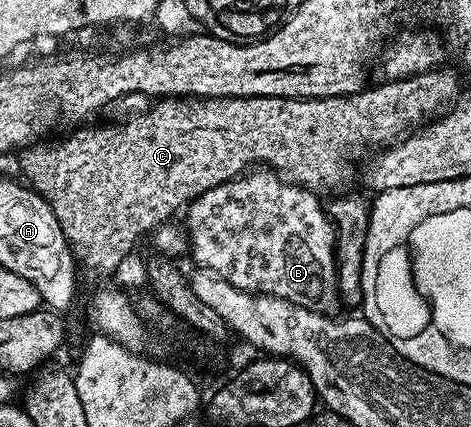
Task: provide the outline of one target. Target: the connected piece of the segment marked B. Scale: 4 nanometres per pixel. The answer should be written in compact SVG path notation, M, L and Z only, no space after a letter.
M256 168L245 173L239 178L233 178L231 182L222 184L210 192L206 192L195 202L187 207L188 226L190 231L190 254L193 254L201 262L205 271L211 272L225 278L236 288L242 288L251 294L269 294L275 298L285 298L286 300L305 306L307 310L315 310L317 314L328 314L332 305L338 302L338 283L336 281L336 228L333 219L328 219L326 211L320 207L321 199L313 191L305 190L302 186L297 186L291 180L285 180L271 168Z

